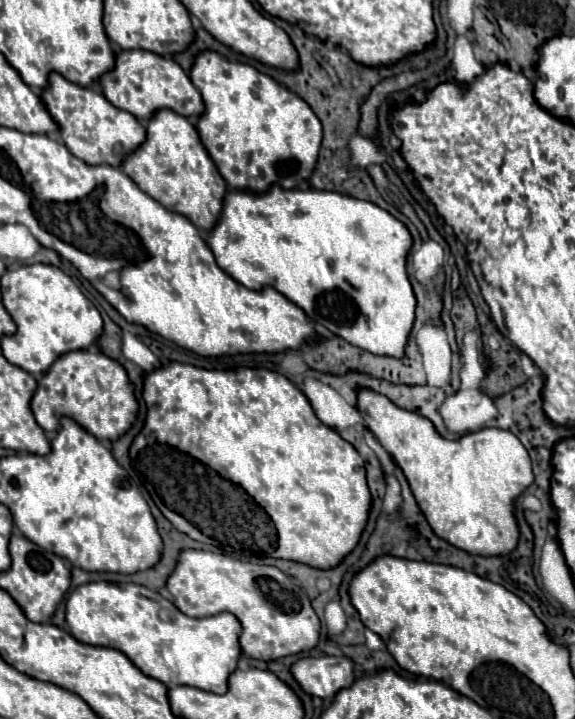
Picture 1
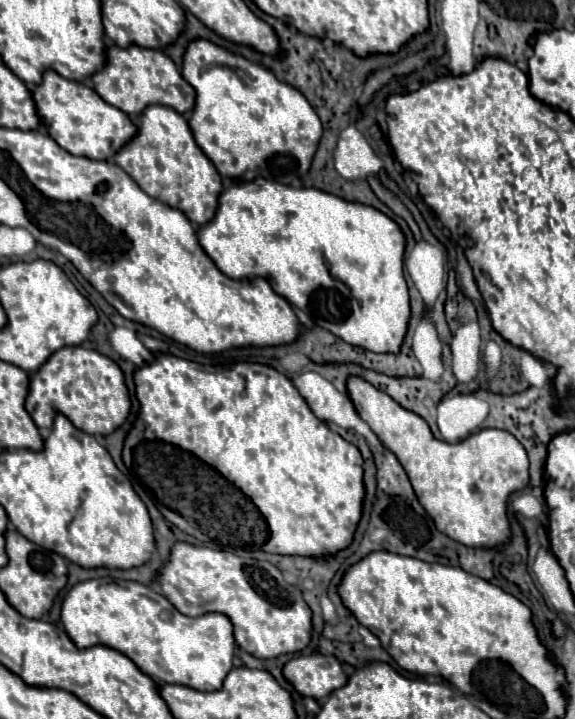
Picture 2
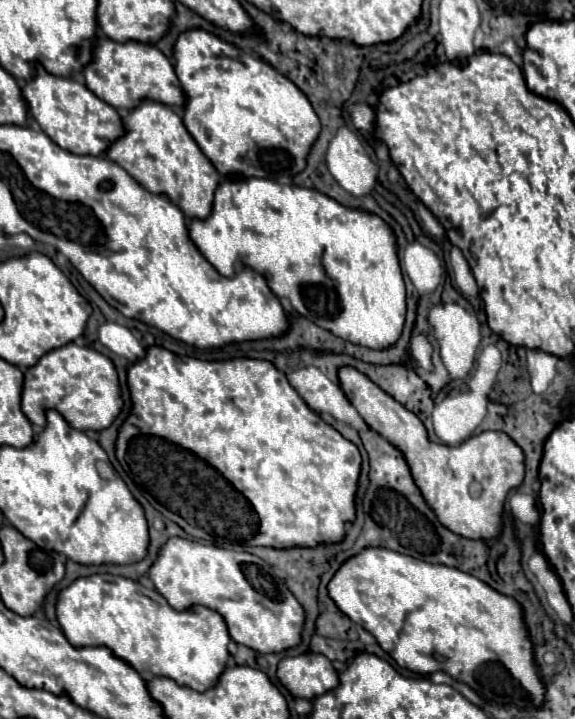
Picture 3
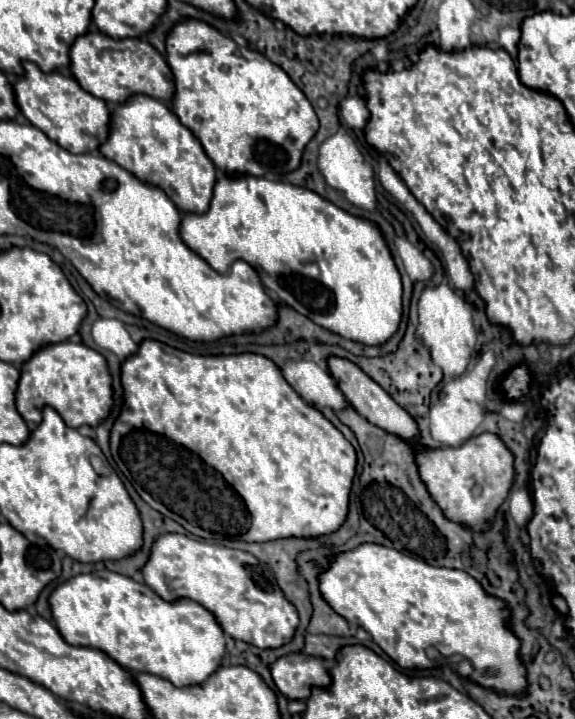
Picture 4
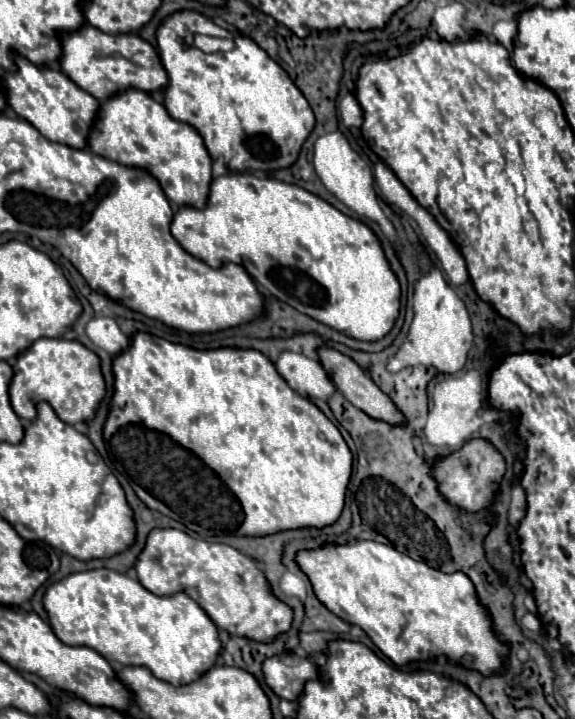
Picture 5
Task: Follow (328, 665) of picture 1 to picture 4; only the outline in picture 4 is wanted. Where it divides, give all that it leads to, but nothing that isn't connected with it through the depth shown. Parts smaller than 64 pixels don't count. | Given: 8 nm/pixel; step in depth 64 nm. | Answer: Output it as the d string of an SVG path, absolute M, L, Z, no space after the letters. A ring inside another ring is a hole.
M286 654L270 664L276 688L288 700L306 700L314 686L328 686L330 676L322 658L306 654Z

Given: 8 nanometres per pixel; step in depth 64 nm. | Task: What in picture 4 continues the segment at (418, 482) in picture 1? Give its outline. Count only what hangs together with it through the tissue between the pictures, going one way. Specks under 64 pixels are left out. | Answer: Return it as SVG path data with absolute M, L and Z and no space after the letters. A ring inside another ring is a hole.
M330 356L328 358L328 370L332 374L332 378L336 380L340 392L346 396L346 400L372 424L392 432L392 434L398 434L400 438L408 440L408 442L414 442L418 438L418 426L414 422L414 418L404 410L400 408L374 380L370 380L370 376L366 376L354 362L346 360L346 358L340 358L340 356ZM494 434L474 436L458 448L418 450L416 462L420 468L420 478L426 482L428 492L444 510L446 518L472 530L488 528L488 522L508 496L514 478L514 456Z

